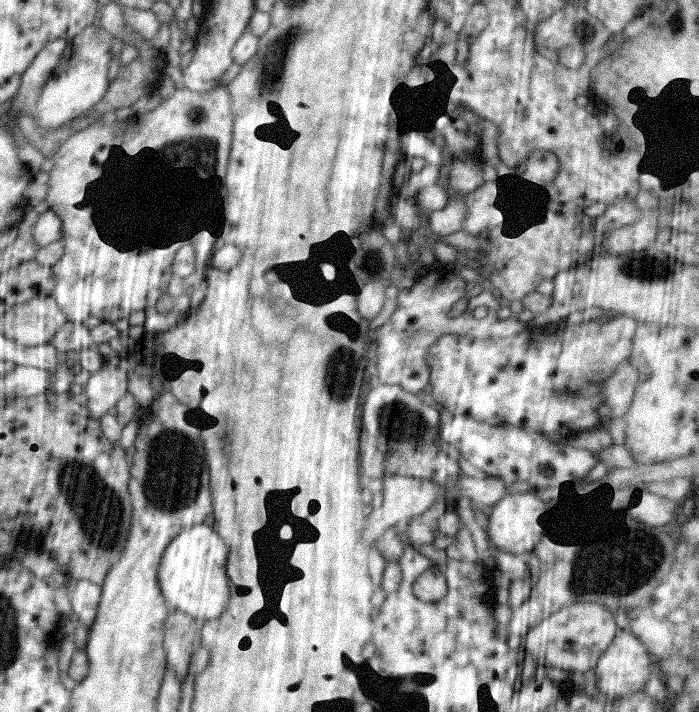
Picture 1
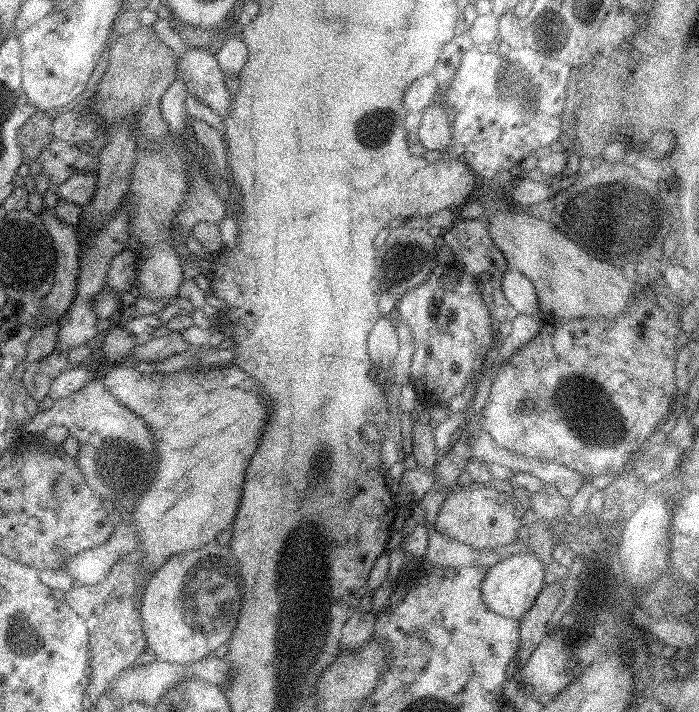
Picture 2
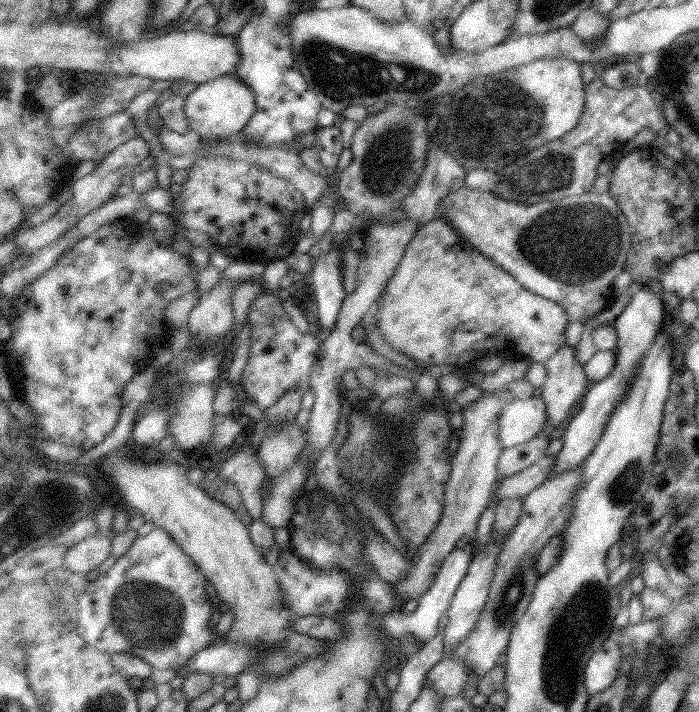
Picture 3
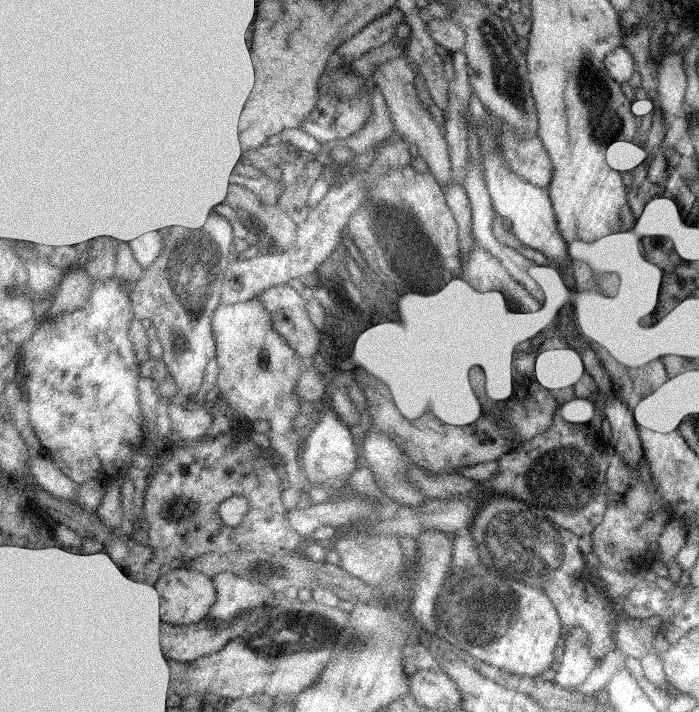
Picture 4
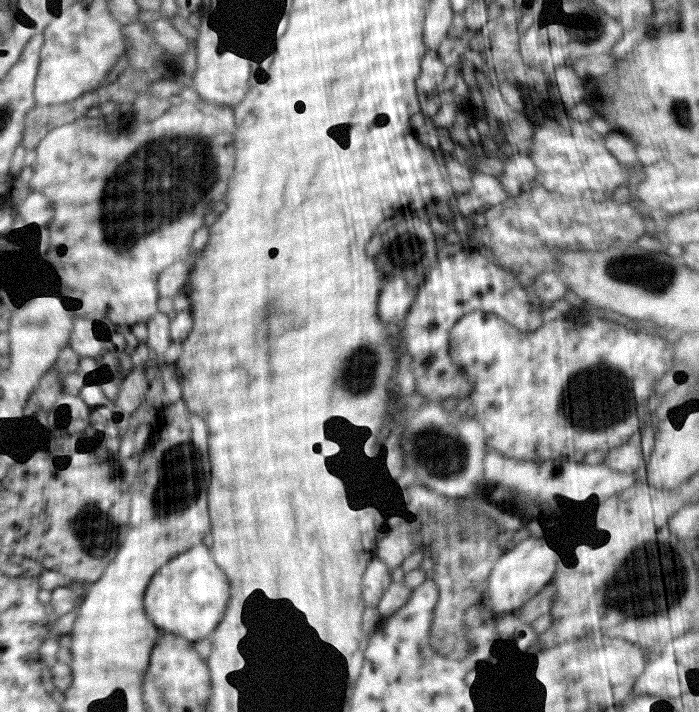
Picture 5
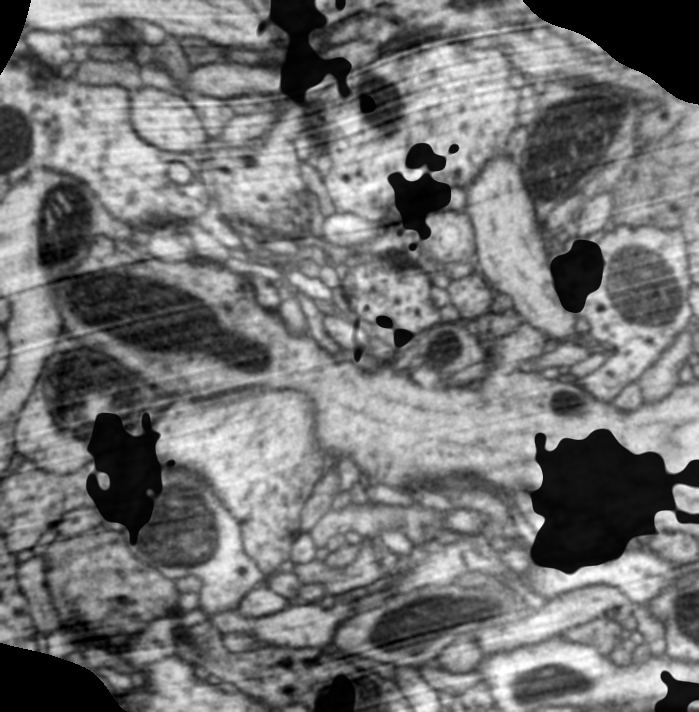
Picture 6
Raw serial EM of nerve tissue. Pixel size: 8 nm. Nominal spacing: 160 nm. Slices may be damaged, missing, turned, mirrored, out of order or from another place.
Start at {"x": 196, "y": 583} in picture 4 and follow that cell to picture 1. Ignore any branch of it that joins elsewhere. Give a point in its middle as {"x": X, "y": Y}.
{"x": 518, "y": 521}

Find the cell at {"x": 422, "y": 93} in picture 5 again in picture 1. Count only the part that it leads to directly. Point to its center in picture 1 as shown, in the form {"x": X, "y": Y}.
{"x": 532, "y": 102}

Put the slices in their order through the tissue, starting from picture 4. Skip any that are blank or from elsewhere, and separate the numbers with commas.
4, 3, 6, 2, 5, 1

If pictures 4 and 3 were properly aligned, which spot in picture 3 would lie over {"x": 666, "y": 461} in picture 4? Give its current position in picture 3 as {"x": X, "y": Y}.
{"x": 684, "y": 264}

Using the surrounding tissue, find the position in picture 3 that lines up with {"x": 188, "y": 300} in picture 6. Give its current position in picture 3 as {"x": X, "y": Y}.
{"x": 370, "y": 179}

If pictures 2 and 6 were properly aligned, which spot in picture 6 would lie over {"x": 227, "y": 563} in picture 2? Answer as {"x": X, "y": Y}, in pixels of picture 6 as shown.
{"x": 126, "y": 397}

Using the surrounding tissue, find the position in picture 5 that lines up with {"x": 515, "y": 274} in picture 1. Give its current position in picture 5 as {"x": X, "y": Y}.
{"x": 535, "y": 259}

